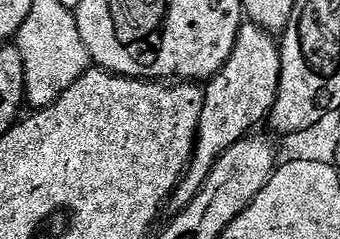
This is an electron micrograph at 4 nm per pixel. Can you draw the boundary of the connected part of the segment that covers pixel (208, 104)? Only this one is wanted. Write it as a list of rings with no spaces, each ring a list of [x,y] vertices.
[[[245,22],[234,41],[234,49],[226,65],[217,75],[207,80],[204,87],[204,104],[196,134],[196,149],[192,152],[192,161],[188,164],[183,179],[172,193],[171,206],[183,209],[192,204],[194,197],[204,187],[213,165],[224,156],[226,149],[239,143],[249,133],[255,132],[259,128],[256,126],[271,116],[274,101],[280,92],[281,69],[279,42],[255,23]]]

